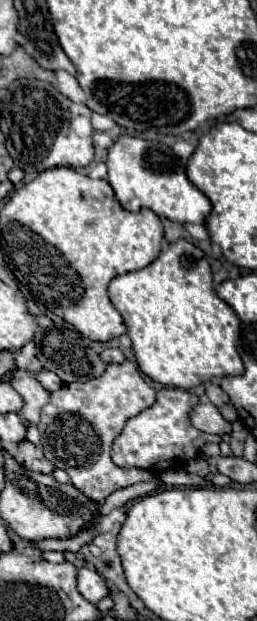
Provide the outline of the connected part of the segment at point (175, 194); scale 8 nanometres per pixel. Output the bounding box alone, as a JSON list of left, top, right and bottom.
[107,136,211,222]

